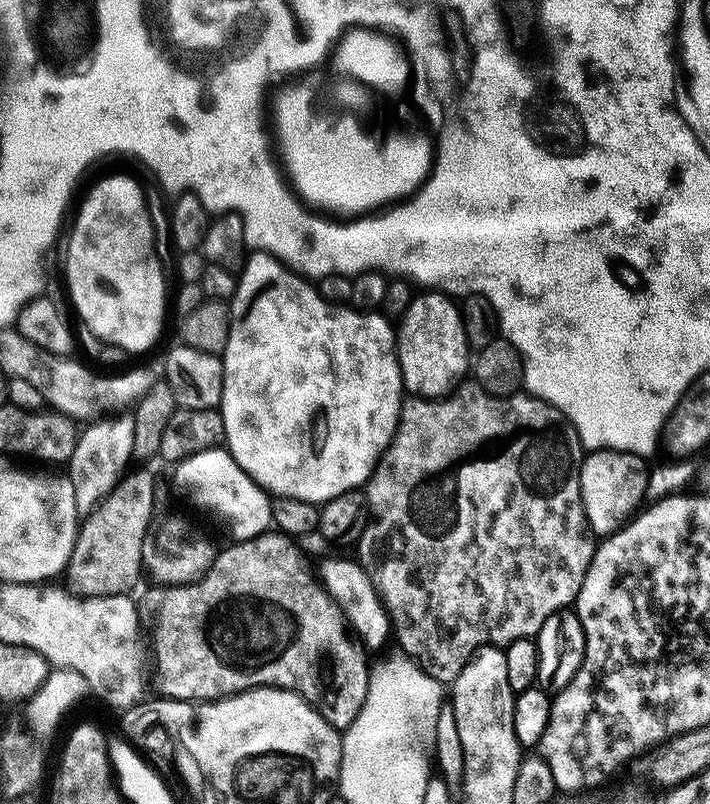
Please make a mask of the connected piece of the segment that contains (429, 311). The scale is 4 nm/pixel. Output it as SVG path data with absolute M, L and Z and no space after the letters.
M435 290L413 295L410 306L398 320L396 357L405 393L425 398L448 395L470 372L470 349L457 301Z

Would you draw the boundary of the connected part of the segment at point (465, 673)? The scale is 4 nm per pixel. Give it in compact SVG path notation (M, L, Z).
M480 647L452 683L450 706L455 710L455 728L514 728L515 697L507 681L503 649Z

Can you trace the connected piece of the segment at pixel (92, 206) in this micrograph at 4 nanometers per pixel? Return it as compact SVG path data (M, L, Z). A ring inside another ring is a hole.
M108 176L88 192L68 236L68 257L64 260L68 292L87 331L97 340L118 346L126 354L144 352L156 344L164 328L164 268L156 253L156 232L144 201L144 192L132 176Z

